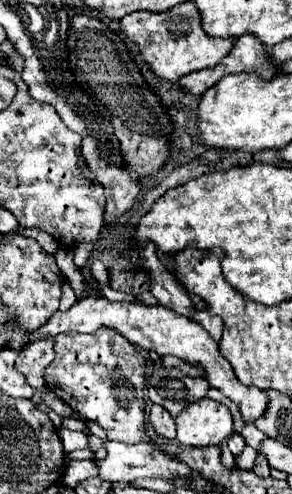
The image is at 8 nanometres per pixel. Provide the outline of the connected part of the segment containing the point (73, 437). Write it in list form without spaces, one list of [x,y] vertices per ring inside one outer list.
[[[60,428],[58,436],[60,436],[66,452],[72,452],[76,448],[88,448],[88,436],[84,432],[74,432],[74,430],[68,430],[68,428]]]

